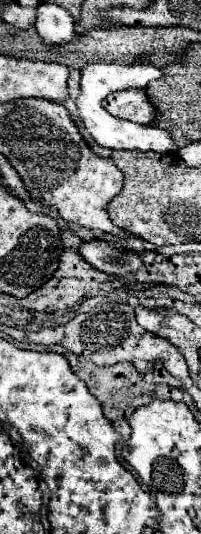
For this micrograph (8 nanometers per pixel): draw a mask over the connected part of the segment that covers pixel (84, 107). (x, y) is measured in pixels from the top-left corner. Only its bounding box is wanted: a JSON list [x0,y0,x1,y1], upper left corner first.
[78,64,178,154]

